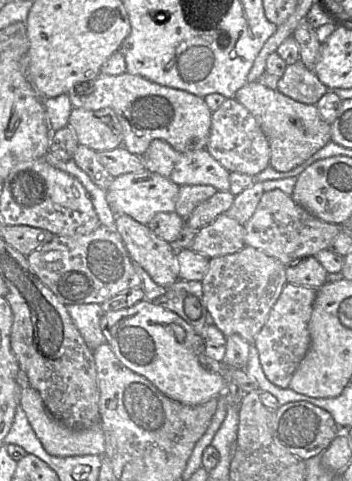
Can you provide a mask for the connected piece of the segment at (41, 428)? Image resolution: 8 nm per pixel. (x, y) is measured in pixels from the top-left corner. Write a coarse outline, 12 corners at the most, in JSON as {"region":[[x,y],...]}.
{"region":[[21,390],[20,407],[53,456],[105,452],[100,424],[73,429],[53,417],[39,392]]}

